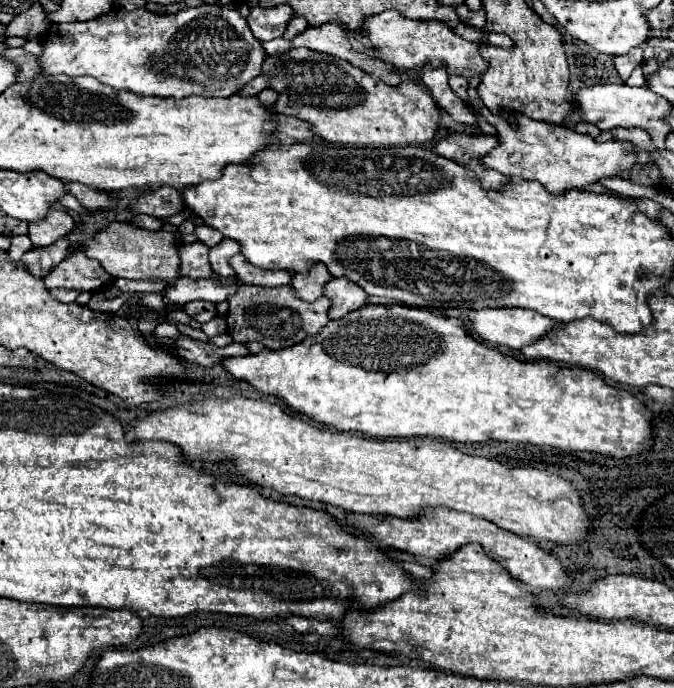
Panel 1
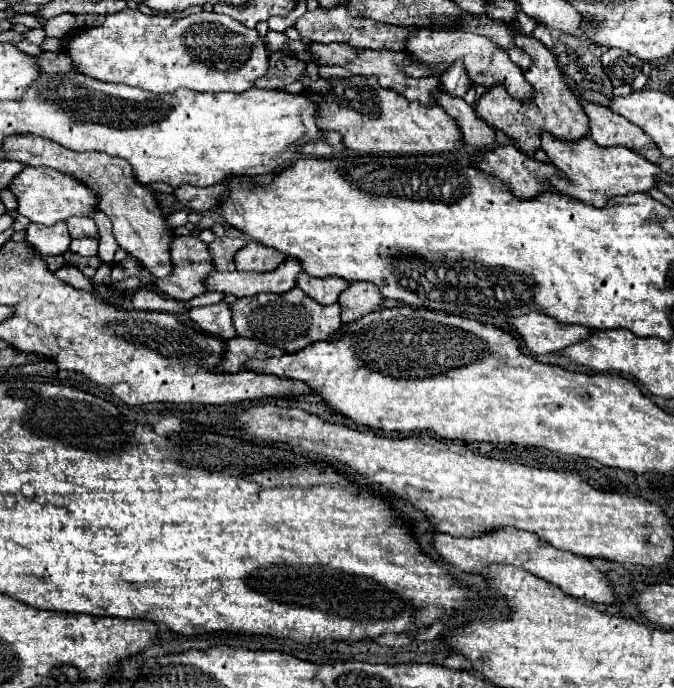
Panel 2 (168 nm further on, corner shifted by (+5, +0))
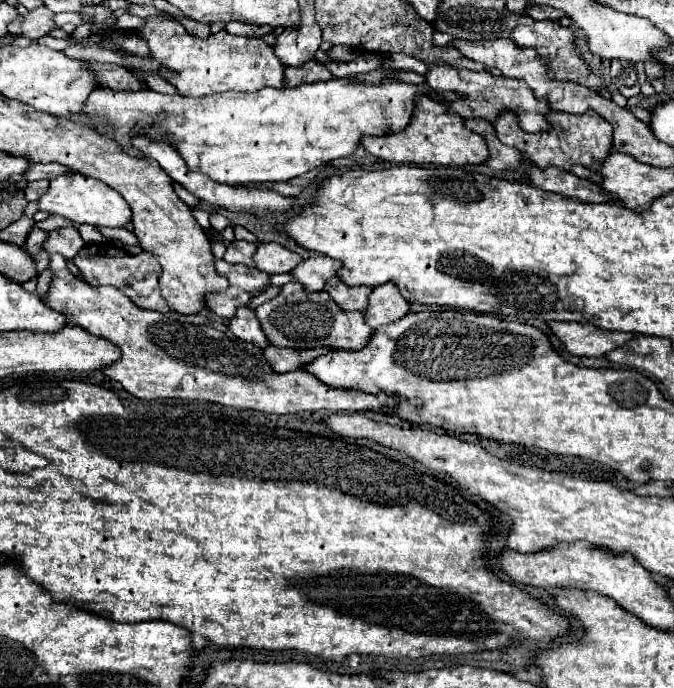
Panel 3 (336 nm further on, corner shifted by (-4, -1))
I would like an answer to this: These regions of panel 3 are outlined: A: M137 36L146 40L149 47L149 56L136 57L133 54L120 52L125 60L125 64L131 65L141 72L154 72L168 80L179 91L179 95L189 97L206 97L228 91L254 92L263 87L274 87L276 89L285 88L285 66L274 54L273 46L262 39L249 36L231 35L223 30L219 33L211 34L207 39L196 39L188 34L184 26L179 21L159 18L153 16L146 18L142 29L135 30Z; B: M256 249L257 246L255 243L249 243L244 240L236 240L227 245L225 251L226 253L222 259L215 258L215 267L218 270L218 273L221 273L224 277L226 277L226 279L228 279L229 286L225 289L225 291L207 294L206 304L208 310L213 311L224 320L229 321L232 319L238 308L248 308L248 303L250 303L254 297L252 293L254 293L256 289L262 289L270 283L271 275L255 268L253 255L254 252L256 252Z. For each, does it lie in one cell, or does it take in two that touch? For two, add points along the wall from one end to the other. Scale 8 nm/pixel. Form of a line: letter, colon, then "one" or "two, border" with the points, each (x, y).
A: one
B: two, border (222, 258), (228, 263), (245, 264), (254, 268)

